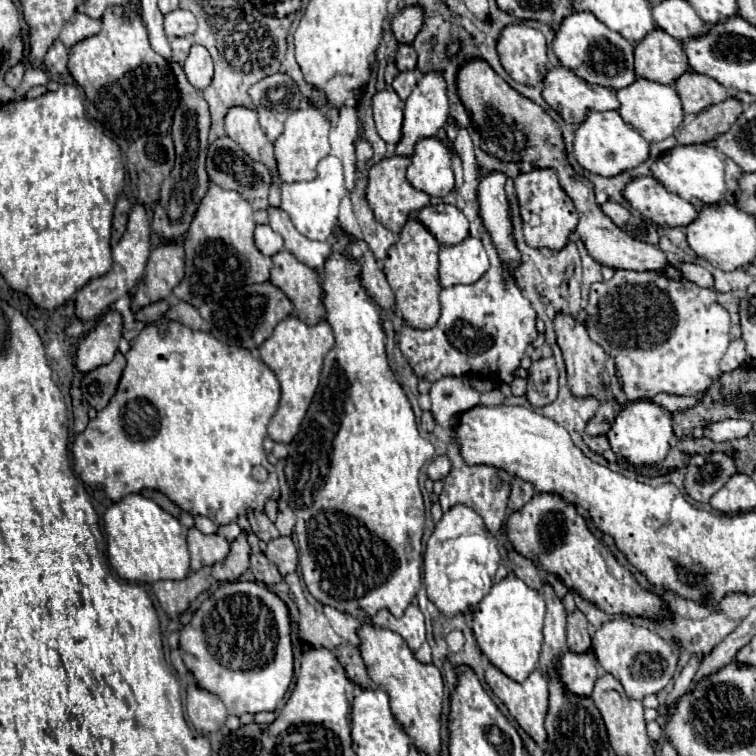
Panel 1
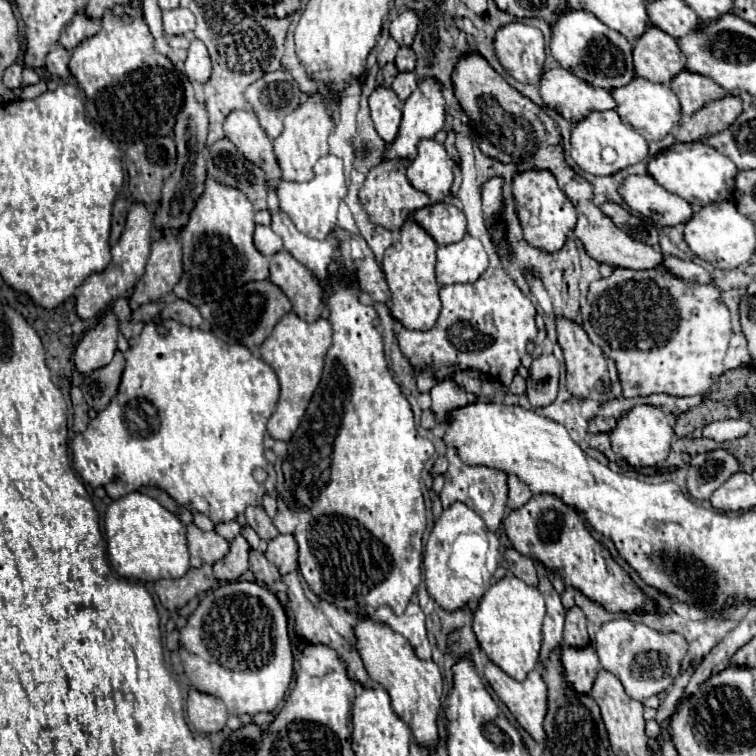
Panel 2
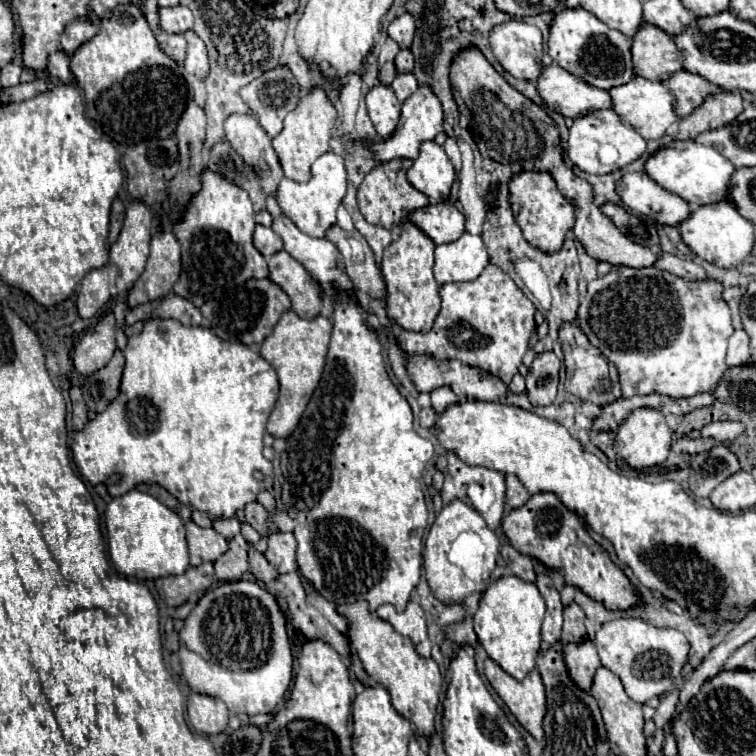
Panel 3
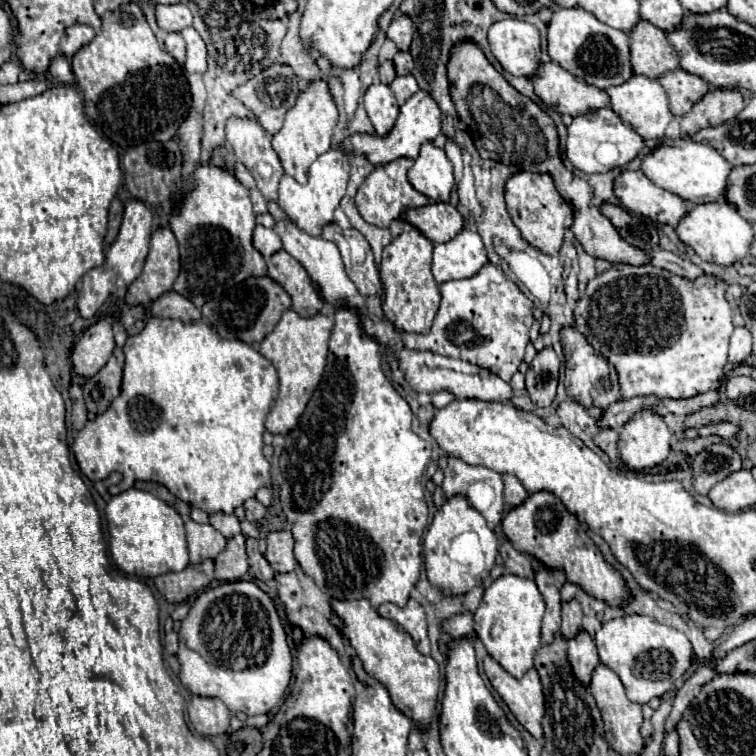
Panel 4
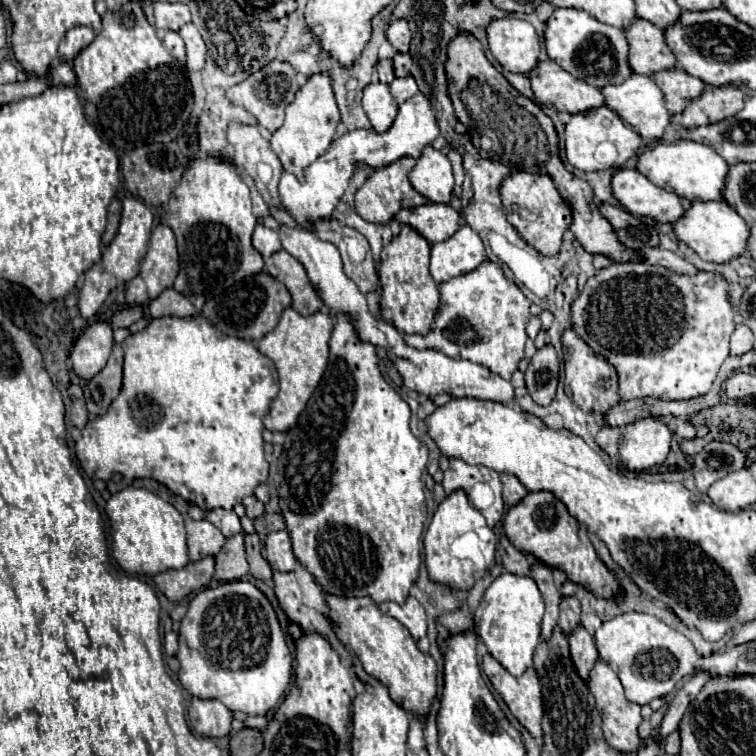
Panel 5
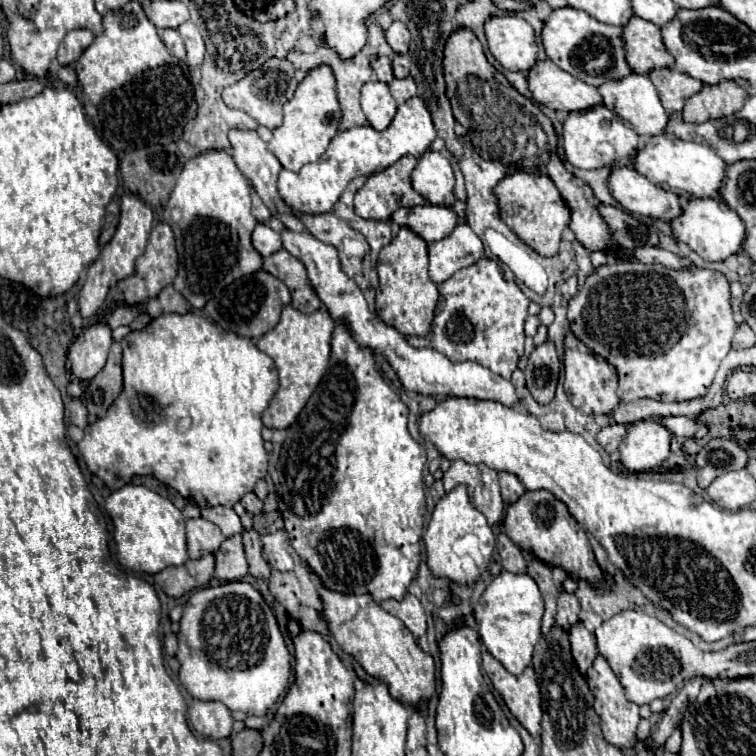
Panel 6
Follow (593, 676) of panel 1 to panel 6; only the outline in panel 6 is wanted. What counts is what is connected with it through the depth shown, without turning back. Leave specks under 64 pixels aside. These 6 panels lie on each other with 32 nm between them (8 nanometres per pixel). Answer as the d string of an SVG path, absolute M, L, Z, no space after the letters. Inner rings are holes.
M578 622L570 630L570 646L572 646L572 658L576 660L580 674L586 676L586 670L592 666L592 660L598 656L598 650L594 634L590 634L582 622Z

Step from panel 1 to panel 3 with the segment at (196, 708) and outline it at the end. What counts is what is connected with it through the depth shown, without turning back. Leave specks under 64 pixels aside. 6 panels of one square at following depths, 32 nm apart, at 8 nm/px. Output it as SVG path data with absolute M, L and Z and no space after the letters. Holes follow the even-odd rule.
M190 692L186 710L192 726L200 734L218 734L228 726L228 708L220 698Z

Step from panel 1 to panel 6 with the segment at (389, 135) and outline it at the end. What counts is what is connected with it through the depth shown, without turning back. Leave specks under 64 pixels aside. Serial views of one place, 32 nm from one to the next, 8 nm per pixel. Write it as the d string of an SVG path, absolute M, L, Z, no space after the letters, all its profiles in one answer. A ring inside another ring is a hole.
M366 82L362 86L362 110L374 130L386 130L396 114L396 100L392 98L388 84Z

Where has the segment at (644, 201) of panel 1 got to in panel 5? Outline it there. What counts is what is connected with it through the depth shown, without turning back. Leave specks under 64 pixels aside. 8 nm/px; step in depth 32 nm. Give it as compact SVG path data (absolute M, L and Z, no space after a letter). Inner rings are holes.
M618 170L612 178L612 192L618 198L618 202L632 214L640 214L640 216L650 216L656 222L668 222L674 224L676 220L680 220L680 216L686 212L684 204L680 200L680 196L676 196L674 192L662 190L658 186L654 186L642 172L638 170Z

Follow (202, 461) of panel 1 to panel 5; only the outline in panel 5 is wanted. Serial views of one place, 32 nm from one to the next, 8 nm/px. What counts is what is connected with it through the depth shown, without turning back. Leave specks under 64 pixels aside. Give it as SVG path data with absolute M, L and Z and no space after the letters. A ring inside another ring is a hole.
M204 316L198 318L152 318L148 326L142 332L130 334L124 344L124 382L122 382L122 392L120 396L110 404L108 412L104 416L98 416L94 422L88 422L86 428L82 430L80 440L76 440L76 458L82 466L82 470L94 480L104 480L110 492L120 492L120 488L128 488L136 478L152 478L160 484L164 484L170 492L182 496L190 504L200 506L202 510L214 510L214 508L224 508L232 510L244 496L252 496L258 484L268 482L268 462L264 458L264 440L262 440L262 430L264 430L264 416L270 410L272 400L278 394L278 374L270 358L260 354L252 342L240 340L240 338L230 338L220 334Z

